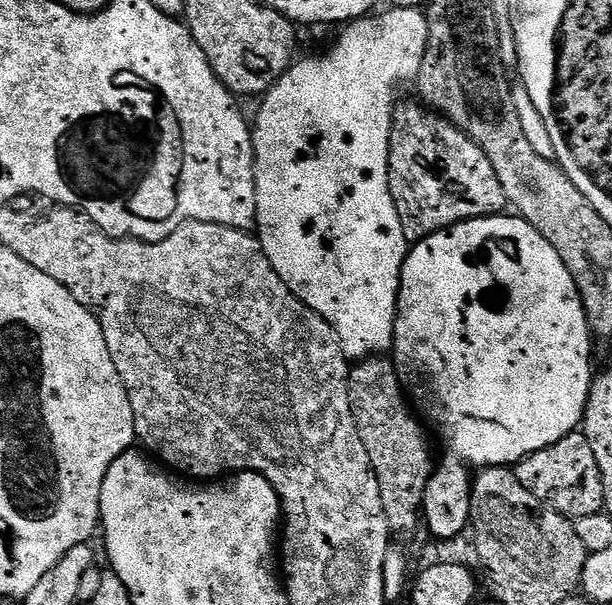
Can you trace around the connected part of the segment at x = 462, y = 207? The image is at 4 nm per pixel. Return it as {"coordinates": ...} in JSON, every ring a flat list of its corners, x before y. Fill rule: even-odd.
{"coordinates":[[399,102,395,106,390,139,390,192,407,244,418,243,432,233,444,230,445,227,455,227,465,219,482,219,485,215,505,212,508,207,506,194,500,185,500,177,496,177,496,169,492,169,492,161,488,161,484,149,480,149,476,141,469,139,445,115,431,111,421,102,413,102]]}

